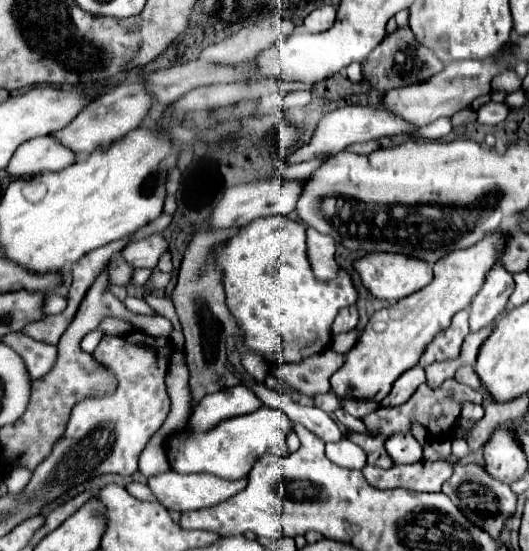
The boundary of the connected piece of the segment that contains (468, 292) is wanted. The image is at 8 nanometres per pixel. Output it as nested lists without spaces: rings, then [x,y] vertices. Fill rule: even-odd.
[[[508,227],[496,229],[492,235],[484,237],[472,249],[462,249],[448,253],[434,263],[434,279],[430,285],[418,293],[400,299],[398,303],[384,307],[372,315],[366,329],[362,331],[358,343],[346,353],[346,365],[330,377],[332,391],[340,397],[372,399],[380,403],[392,389],[392,383],[410,367],[418,365],[420,355],[426,345],[436,337],[436,333],[448,329],[452,317],[470,305],[486,273],[500,263],[502,253],[508,243]]]

